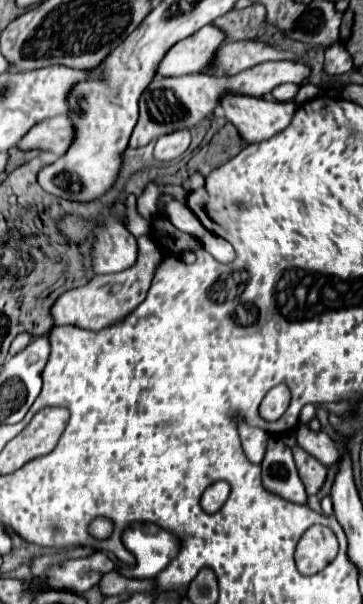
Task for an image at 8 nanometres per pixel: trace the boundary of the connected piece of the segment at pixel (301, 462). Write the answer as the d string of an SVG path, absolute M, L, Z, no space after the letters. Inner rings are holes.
M294 434L290 436L284 436L284 442L292 448L294 452L294 460L296 460L296 468L298 468L298 474L300 474L300 480L304 482L304 486L308 488L306 492L312 496L312 494L318 494L320 488L324 482L326 482L326 468L314 458L310 456L308 452L304 452L302 448L298 448L296 440L294 440Z

